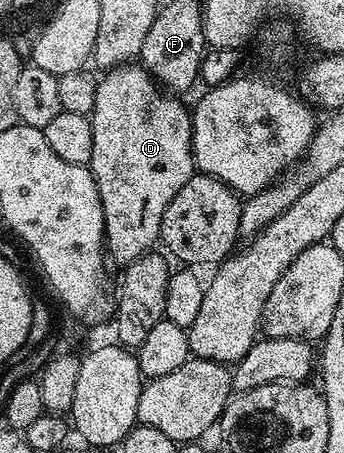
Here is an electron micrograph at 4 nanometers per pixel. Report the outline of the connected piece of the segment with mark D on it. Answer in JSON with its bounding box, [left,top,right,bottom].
[90,64,194,264]

